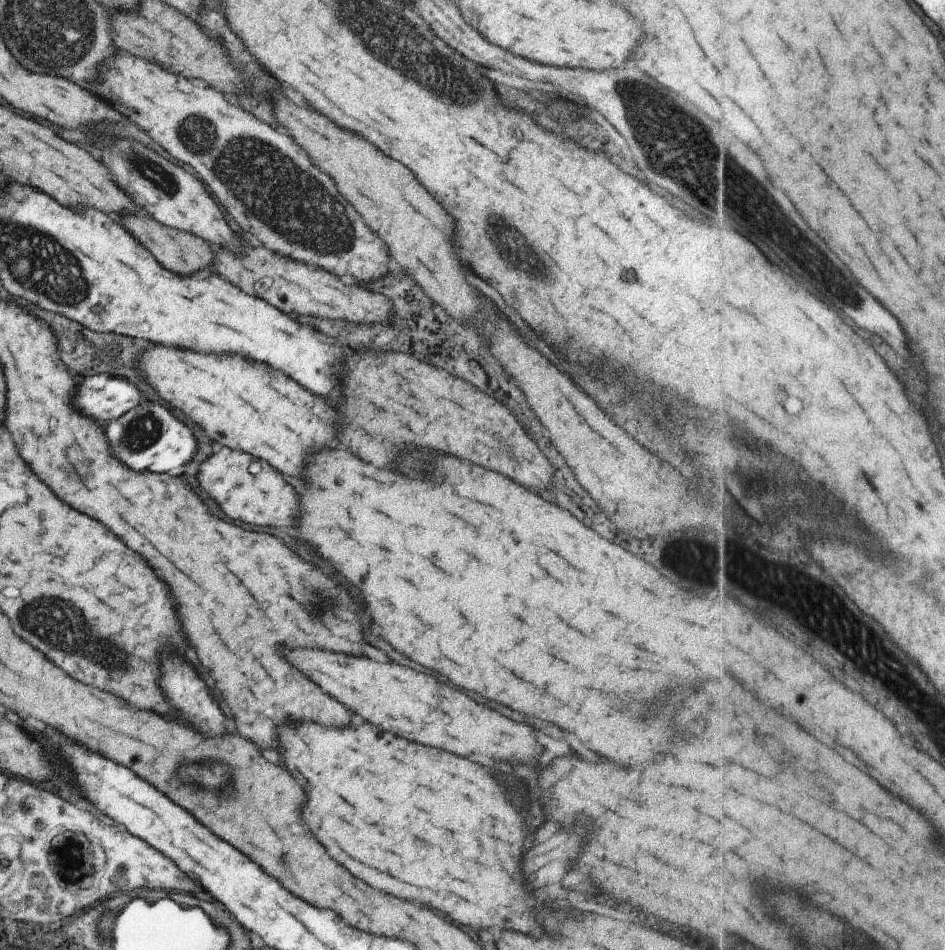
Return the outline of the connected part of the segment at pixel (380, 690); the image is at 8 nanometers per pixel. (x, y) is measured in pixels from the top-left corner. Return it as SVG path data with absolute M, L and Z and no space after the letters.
M315 648L283 650L283 656L303 676L313 678L321 690L329 692L329 696L343 702L349 710L359 712L359 716L369 724L373 720L375 726L387 730L389 720L389 732L405 740L449 750L459 756L481 754L485 758L493 758L493 762L515 762L517 758L519 762L529 762L531 756L541 750L529 726L517 724L495 710L473 702L461 690L455 690L445 682L437 682L431 674L423 674L393 662L377 662L367 656L351 656Z

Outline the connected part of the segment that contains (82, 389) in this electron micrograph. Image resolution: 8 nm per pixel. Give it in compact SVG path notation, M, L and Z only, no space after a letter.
M105 374L85 378L73 392L71 404L83 416L95 422L107 422L125 414L125 410L137 404L137 388L123 380Z

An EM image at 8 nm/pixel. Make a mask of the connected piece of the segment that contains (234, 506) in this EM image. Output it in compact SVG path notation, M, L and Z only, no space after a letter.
M223 446L219 452L211 454L199 464L197 482L203 492L209 494L209 498L213 498L221 512L231 520L241 520L255 526L291 526L293 512L297 508L297 496L293 488L283 482L279 472L275 472L269 464L259 460L257 474L249 470L251 464L255 464L255 458L251 458L249 454Z

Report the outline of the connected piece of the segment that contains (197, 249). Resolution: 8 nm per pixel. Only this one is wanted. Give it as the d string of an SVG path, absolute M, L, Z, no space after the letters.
M137 212L121 216L121 224L127 232L131 232L153 256L155 260L173 270L175 274L191 274L197 268L214 268L212 264L213 250L204 240L190 232L183 232L157 222L149 214Z

